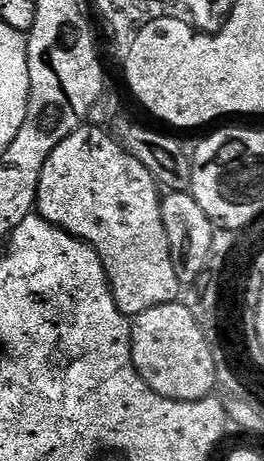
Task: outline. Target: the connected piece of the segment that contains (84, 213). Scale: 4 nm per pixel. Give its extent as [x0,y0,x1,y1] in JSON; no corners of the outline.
[35,124,183,316]

